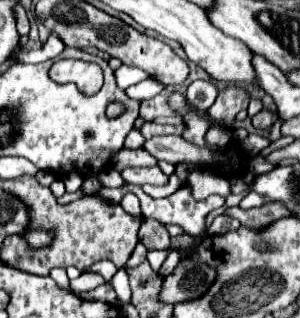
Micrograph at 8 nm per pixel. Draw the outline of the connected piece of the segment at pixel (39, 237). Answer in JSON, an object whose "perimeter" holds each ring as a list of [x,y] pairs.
{"perimeter":[[[30,231],[30,233],[26,235],[26,239],[28,239],[28,243],[30,243],[32,247],[44,247],[44,245],[50,243],[52,235],[46,233],[46,231]]]}

